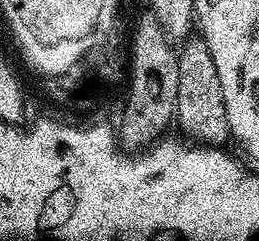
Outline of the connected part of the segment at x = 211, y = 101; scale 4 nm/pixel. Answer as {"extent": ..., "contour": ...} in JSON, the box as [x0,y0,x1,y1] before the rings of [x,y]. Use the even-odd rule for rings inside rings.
{"extent":[175,37,231,147],"contour":[[[201,37],[188,38],[182,47],[178,52],[179,84],[175,123],[184,131],[182,134],[196,144],[208,147],[226,144],[231,139],[231,130],[229,117],[225,113],[225,93],[221,93],[221,77],[217,77],[217,65],[213,65],[213,53],[209,53],[209,45]]]}

